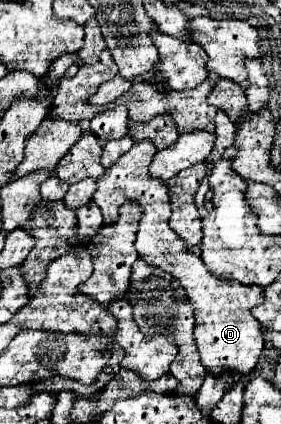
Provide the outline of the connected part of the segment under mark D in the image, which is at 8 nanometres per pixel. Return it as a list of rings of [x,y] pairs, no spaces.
[[[142,140],[134,144],[126,154],[118,158],[118,162],[98,178],[98,190],[94,192],[92,200],[100,206],[103,215],[103,224],[114,223],[119,217],[119,208],[126,200],[134,200],[142,206],[144,216],[140,222],[140,236],[136,242],[136,250],[140,258],[144,258],[146,264],[158,266],[172,274],[180,286],[186,292],[186,298],[194,306],[194,340],[202,358],[204,368],[208,368],[210,374],[222,374],[224,370],[232,370],[234,374],[248,374],[258,364],[260,352],[264,348],[264,338],[260,324],[250,314],[254,306],[258,306],[264,300],[264,288],[260,286],[244,286],[234,280],[220,280],[216,278],[202,258],[176,236],[176,232],[170,230],[168,218],[170,218],[170,194],[166,182],[160,182],[158,178],[152,178],[148,172],[148,166],[156,154],[156,148],[152,142]]]

